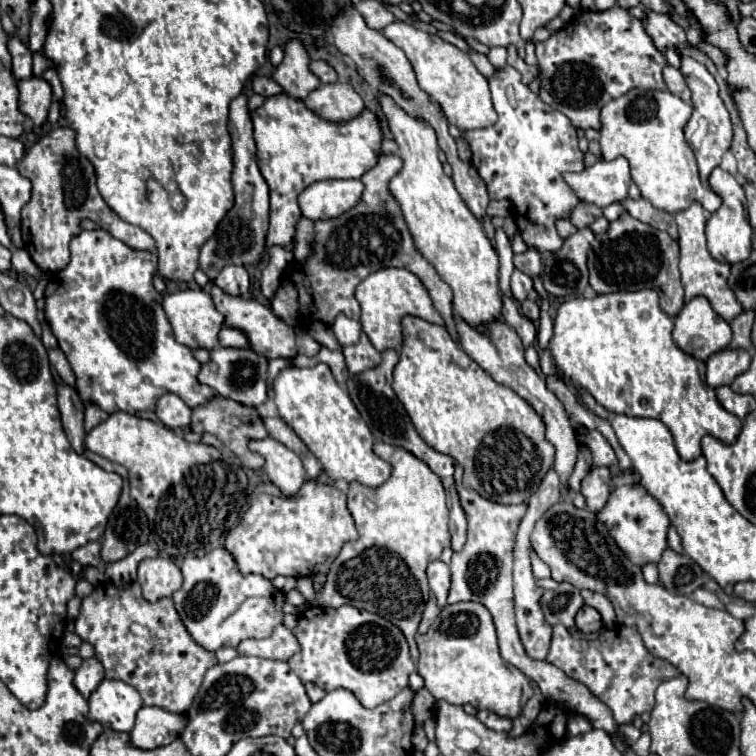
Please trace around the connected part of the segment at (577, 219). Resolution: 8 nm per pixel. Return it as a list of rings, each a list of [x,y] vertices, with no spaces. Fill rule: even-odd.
[[[580,201],[580,205],[570,215],[570,223],[576,225],[578,229],[584,229],[584,227],[590,227],[590,223],[596,221],[598,217],[602,217],[602,209],[598,209],[596,205],[586,205],[584,201]]]

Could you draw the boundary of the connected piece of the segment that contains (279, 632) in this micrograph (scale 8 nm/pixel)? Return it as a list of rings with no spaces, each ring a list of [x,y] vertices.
[[[278,625],[270,637],[246,639],[236,647],[236,651],[238,655],[244,655],[244,657],[288,661],[298,651],[298,641],[290,629],[286,629],[284,625]]]

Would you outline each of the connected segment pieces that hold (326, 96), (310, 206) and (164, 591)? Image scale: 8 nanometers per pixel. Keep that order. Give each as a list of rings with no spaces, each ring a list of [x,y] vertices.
[[[330,83],[320,85],[310,97],[306,97],[304,105],[316,113],[324,121],[344,123],[358,117],[364,109],[362,97],[354,91],[350,83]]]
[[[358,179],[316,181],[298,195],[298,205],[302,215],[312,221],[332,219],[352,209],[362,195],[362,189],[364,185]]]
[[[170,557],[144,559],[138,565],[138,583],[142,585],[144,599],[154,603],[162,597],[172,597],[182,587],[182,573]]]

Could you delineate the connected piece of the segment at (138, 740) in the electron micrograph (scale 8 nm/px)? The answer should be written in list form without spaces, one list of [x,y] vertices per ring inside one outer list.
[[[142,707],[138,711],[138,721],[130,733],[132,745],[140,749],[156,749],[170,745],[176,737],[182,735],[186,727],[184,713],[172,713],[162,707]]]

